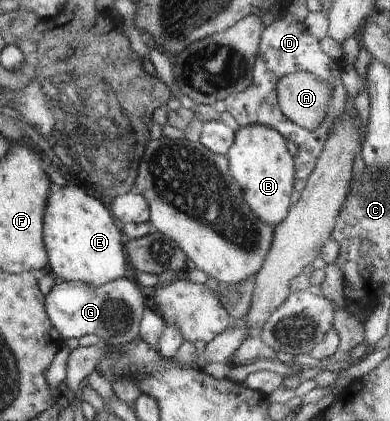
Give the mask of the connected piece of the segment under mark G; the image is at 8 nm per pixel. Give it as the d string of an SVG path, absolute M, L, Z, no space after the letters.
M124 276L101 287L59 280L45 296L47 315L63 341L91 334L107 345L125 345L137 339L145 305L139 285Z

